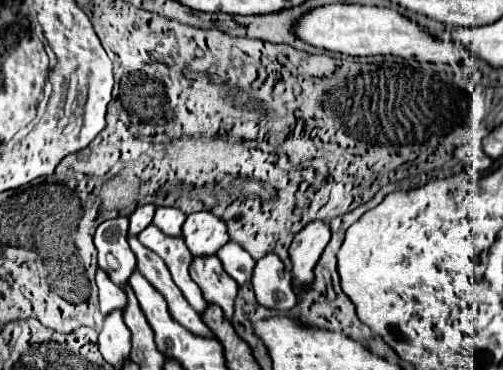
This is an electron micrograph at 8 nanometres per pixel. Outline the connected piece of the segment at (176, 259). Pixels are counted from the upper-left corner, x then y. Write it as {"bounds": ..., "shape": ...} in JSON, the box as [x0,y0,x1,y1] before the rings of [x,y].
{"bounds":[138,224,208,314],"shape":[[[150,224],[144,232],[140,232],[138,240],[146,248],[156,252],[166,262],[166,266],[168,266],[168,270],[172,274],[172,280],[176,282],[176,286],[180,288],[180,292],[184,294],[188,304],[198,314],[204,312],[204,308],[208,308],[208,302],[202,298],[200,288],[194,284],[194,280],[188,274],[188,266],[192,262],[192,254],[188,252],[188,246],[184,244],[184,240],[162,234],[154,224]]]}

